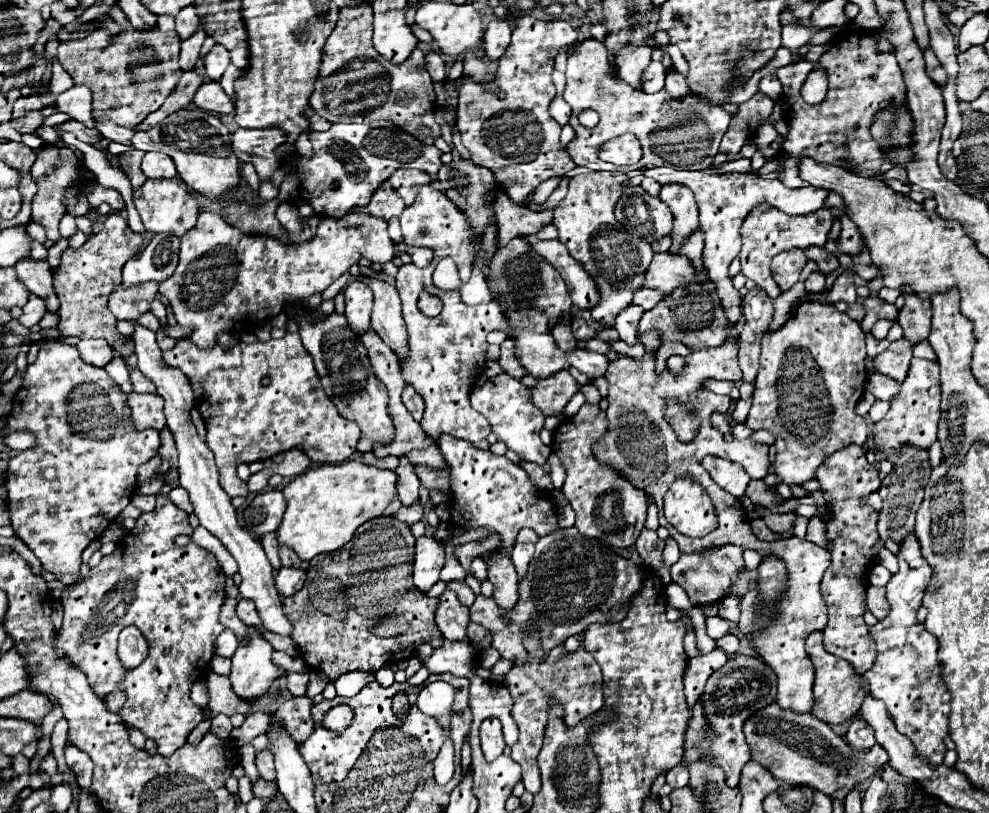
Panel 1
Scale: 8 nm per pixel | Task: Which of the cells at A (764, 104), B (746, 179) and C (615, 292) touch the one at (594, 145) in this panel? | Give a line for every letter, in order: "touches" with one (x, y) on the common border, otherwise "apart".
A: touches (724, 133)
B: touches (662, 166)
C: touches (611, 170)

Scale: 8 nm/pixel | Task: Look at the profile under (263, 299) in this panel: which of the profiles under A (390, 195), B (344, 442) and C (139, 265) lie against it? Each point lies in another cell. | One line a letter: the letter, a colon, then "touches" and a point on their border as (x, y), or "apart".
A: touches (376, 216)
B: touches (197, 346)
C: touches (177, 262)

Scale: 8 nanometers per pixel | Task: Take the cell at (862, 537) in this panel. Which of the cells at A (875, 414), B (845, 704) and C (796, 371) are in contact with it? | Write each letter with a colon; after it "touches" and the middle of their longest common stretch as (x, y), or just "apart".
A: apart
B: touches (839, 657)
C: touches (833, 453)

